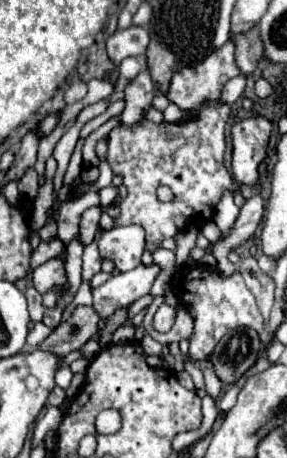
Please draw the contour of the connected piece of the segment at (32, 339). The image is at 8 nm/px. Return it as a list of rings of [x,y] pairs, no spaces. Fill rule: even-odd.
[[[38,322],[34,324],[34,328],[28,332],[28,346],[36,348],[42,344],[42,340],[46,340],[46,336],[50,336],[52,328],[48,328],[44,322]]]

